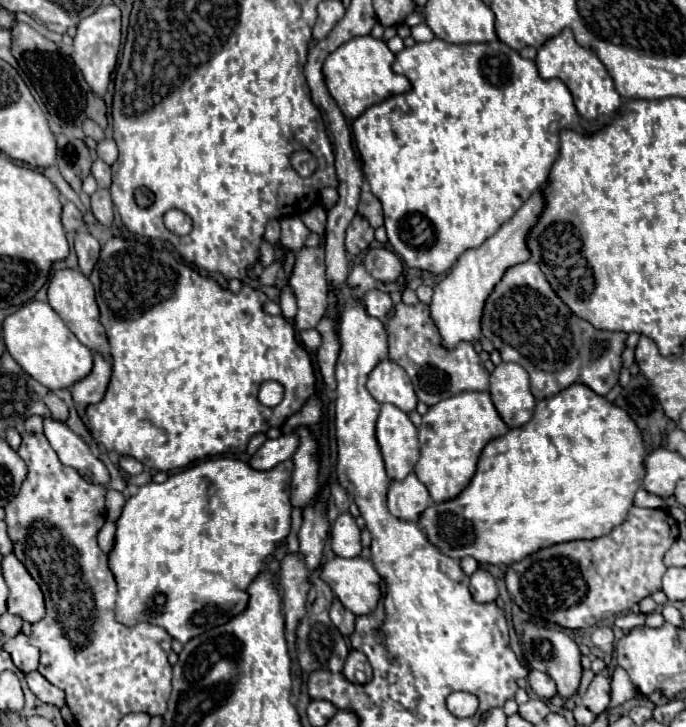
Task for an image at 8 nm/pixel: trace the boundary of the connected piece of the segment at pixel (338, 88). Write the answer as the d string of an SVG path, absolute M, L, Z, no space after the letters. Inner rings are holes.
M373 36L353 38L327 56L323 64L325 84L345 118L359 118L369 106L411 90L411 82L391 70L393 60L395 54L387 48L387 44Z

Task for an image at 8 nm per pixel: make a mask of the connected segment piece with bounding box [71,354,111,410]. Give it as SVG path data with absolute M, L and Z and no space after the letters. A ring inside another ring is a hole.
M93 356L93 370L87 378L73 384L73 402L79 406L79 410L85 410L89 404L97 404L103 400L107 386L111 378L111 364L101 356Z

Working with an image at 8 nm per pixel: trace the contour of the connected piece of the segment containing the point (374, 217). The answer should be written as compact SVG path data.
M365 182L363 188L361 188L359 214L365 216L373 228L383 226L383 210L381 210L381 202L371 194L371 188L369 188L367 182Z

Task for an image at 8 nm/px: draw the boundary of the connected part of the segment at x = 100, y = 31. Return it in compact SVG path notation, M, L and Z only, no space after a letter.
M101 6L97 8L95 14L79 22L77 36L73 40L73 60L97 96L105 96L107 92L111 74L117 64L119 48L121 48L121 10L117 6Z

